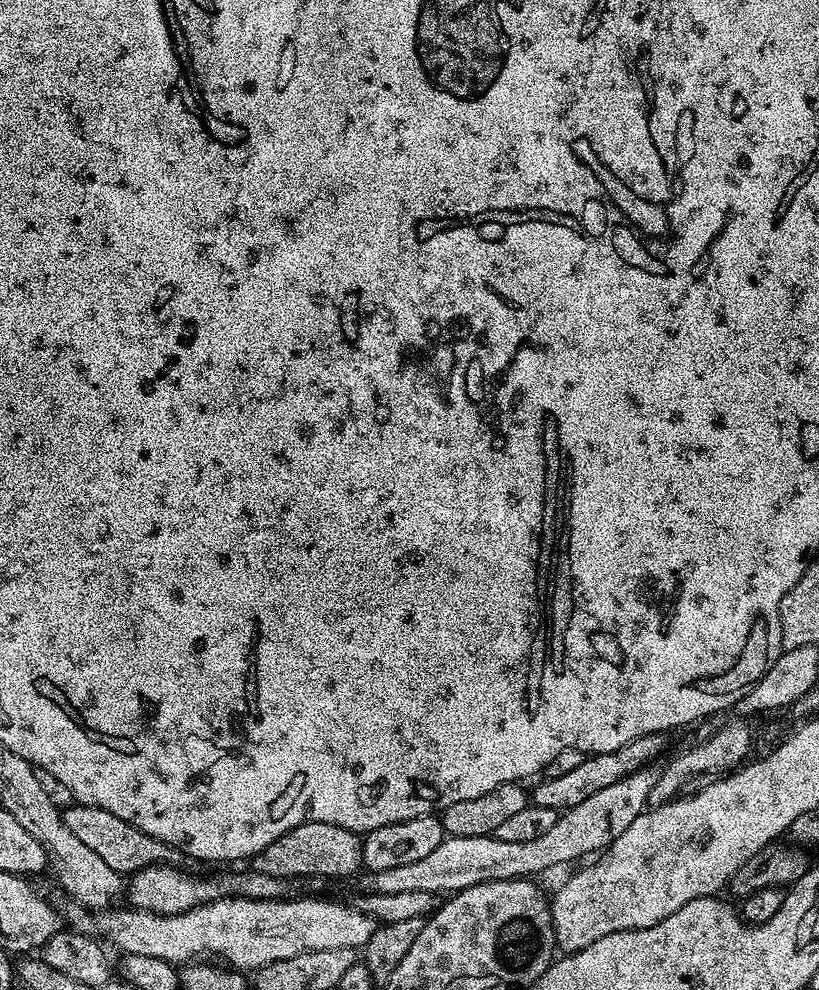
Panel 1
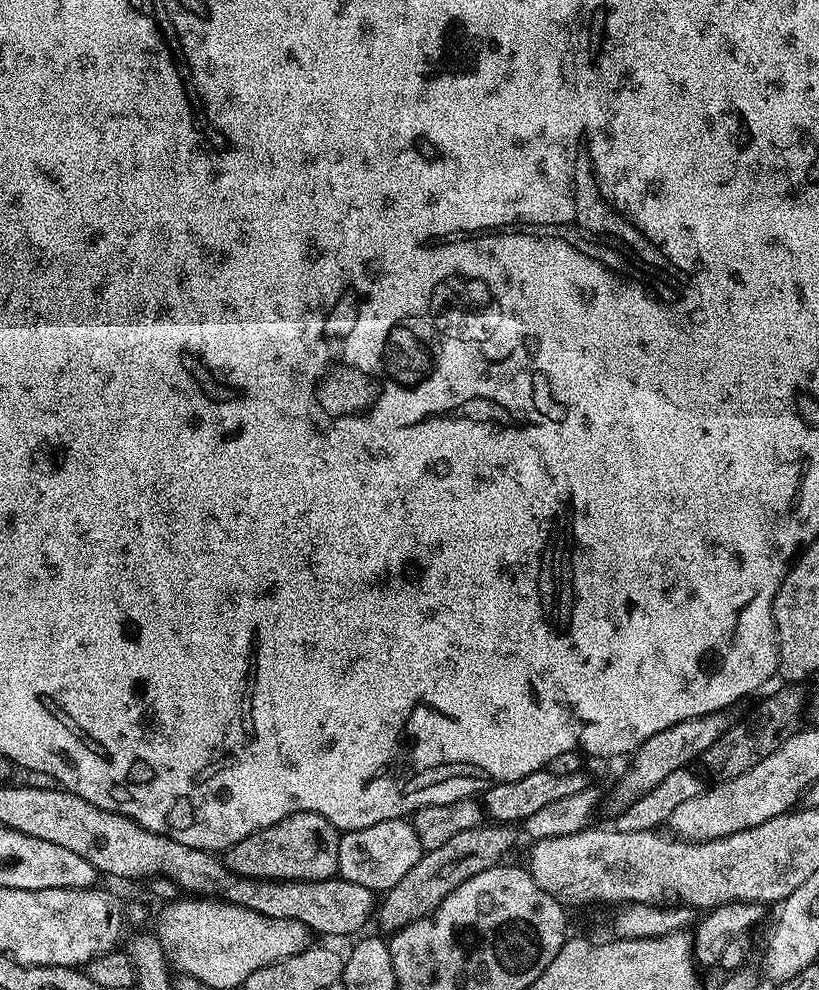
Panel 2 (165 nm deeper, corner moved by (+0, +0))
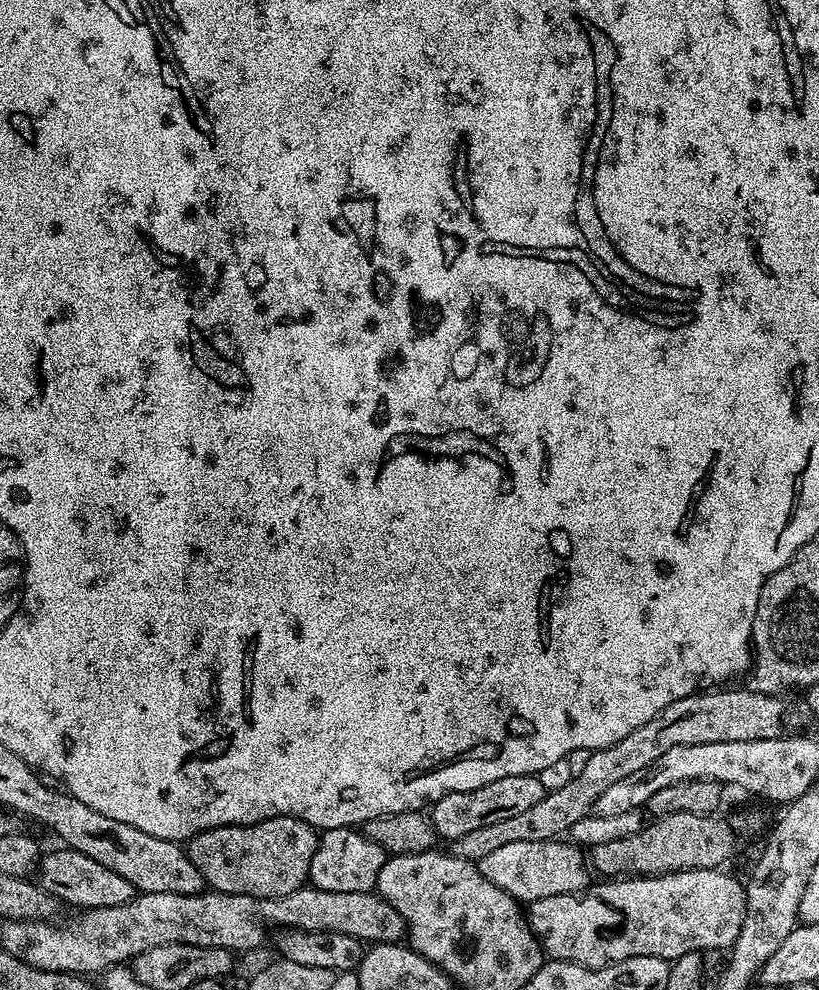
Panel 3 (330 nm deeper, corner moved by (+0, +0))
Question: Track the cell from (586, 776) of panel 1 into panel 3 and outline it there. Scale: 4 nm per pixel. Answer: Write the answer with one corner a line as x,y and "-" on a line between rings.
514,774
514,778
498,778
498,782
486,782
486,786
478,786
474,790
458,790
438,798
431,805
430,819
437,837
460,840
471,832
480,832
483,828
490,827
491,824
500,824
503,820
514,822
518,814
523,814
536,803
542,802
544,794
539,775

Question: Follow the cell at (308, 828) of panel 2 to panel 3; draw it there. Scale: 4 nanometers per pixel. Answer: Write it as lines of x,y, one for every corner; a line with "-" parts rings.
271,816
257,824
206,830
187,841
186,851
209,889
235,896
257,896
260,900
278,900
309,883
308,871
317,839
317,829
305,820

